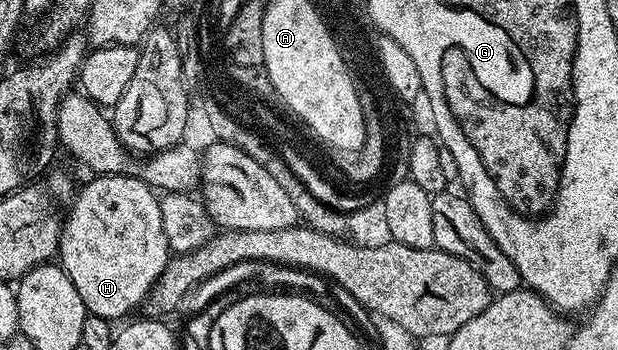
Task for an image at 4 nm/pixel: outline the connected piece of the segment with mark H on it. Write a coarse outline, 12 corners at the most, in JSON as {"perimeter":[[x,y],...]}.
{"perimeter":[[97,175],[60,224],[86,312],[138,308],[171,258],[154,188]]}

